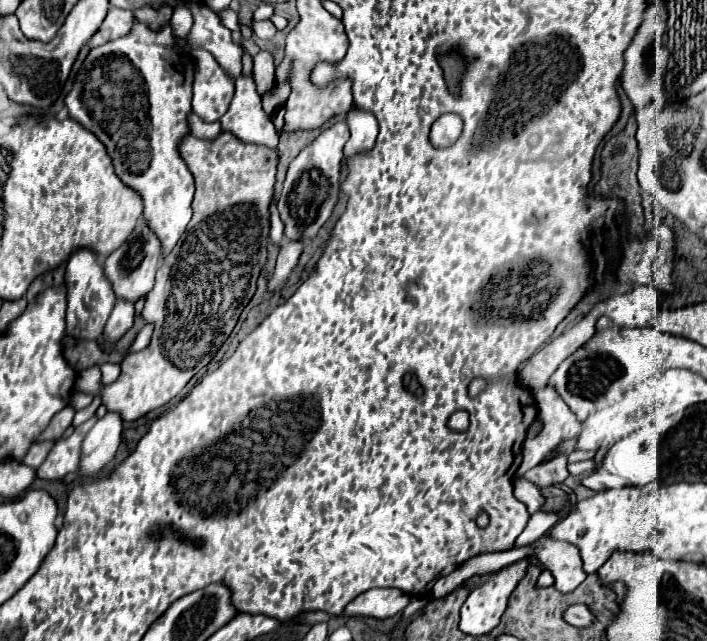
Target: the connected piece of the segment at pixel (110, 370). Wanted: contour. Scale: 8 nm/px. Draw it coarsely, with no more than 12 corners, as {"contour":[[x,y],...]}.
{"contour":[[104,362],[102,382],[114,382],[120,374],[120,364]]}

